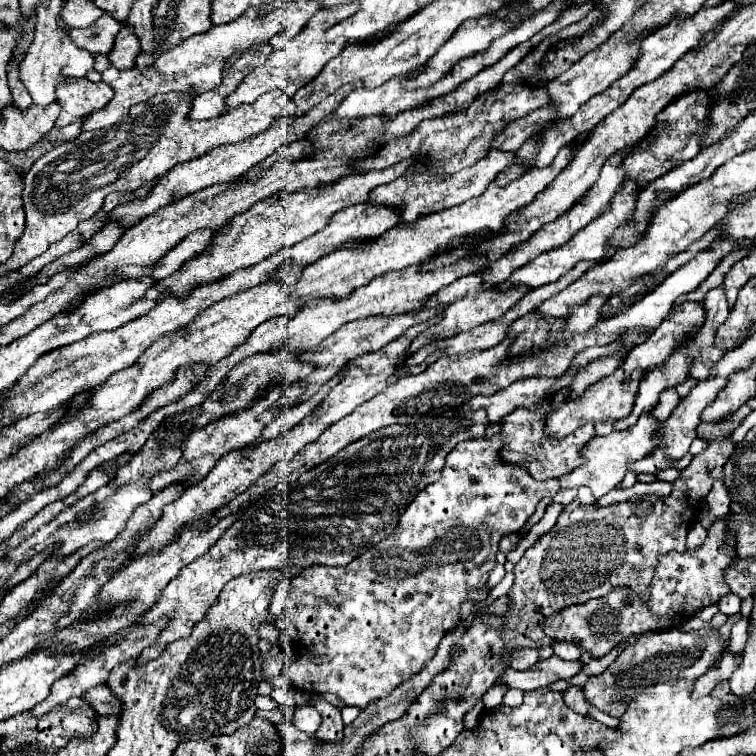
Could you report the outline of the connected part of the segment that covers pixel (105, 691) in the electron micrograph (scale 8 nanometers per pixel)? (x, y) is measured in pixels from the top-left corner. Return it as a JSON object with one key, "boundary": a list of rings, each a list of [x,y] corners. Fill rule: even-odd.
{"boundary":[[[106,685],[88,691],[88,695],[84,695],[84,699],[94,709],[98,709],[100,715],[118,715],[120,717],[120,713],[122,713],[122,701]]]}

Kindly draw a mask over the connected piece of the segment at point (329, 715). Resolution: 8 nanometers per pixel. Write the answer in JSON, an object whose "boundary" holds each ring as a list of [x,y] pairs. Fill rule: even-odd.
{"boundary":[[[322,697],[316,699],[314,707],[322,715],[322,725],[320,725],[320,731],[316,731],[316,737],[322,739],[322,741],[336,741],[336,739],[340,739],[342,729],[344,729],[340,711],[332,703],[322,699]]]}

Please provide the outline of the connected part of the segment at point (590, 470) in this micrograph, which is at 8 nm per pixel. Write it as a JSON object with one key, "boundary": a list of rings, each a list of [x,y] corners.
{"boundary":[[[642,415],[636,423],[636,427],[632,427],[632,431],[612,431],[606,437],[594,437],[586,443],[586,447],[580,451],[582,457],[582,465],[578,465],[568,477],[560,479],[560,489],[558,491],[566,491],[566,489],[578,489],[578,487],[590,487],[594,497],[602,497],[606,495],[610,489],[614,489],[626,475],[626,465],[630,463],[630,459],[642,459],[644,455],[648,455],[648,451],[652,451],[652,447],[656,445],[656,425],[652,415]]]}

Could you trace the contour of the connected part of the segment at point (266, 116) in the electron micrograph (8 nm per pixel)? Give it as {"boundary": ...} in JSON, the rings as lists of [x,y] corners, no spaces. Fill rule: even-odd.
{"boundary":[[[270,91],[268,95],[262,95],[256,99],[256,103],[240,105],[232,109],[226,115],[208,119],[208,121],[190,121],[188,107],[192,103],[194,95],[154,95],[148,99],[148,103],[140,103],[132,107],[130,115],[124,117],[116,127],[106,127],[98,131],[82,131],[76,139],[64,141],[46,155],[42,155],[26,173],[24,177],[24,211],[26,211],[26,227],[20,239],[14,245],[14,253],[28,253],[28,257],[36,257],[36,253],[44,253],[52,243],[68,235],[78,227],[82,219],[92,217],[104,203],[104,197],[108,193],[134,193],[144,185],[150,185],[152,181],[160,179],[160,175],[166,175],[176,163],[190,161],[196,157],[202,157],[204,153],[222,147],[222,145],[236,145],[244,139],[258,135],[260,131],[268,129],[276,119],[280,119],[280,91]]]}

